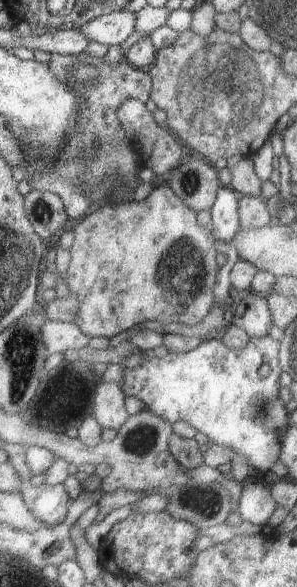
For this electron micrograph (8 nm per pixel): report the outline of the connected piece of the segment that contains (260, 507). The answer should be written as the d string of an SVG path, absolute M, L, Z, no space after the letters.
M251 479L243 484L238 510L243 520L258 526L266 526L279 508L271 490Z

